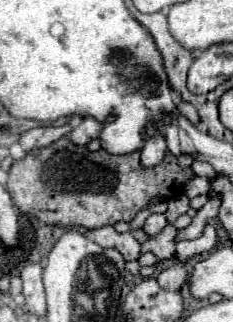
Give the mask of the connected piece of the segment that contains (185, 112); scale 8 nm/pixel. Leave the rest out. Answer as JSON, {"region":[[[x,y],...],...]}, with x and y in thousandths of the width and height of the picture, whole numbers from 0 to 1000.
{"region":[[[777,314],[768,326],[760,326],[760,339],[768,339],[768,351],[785,357],[785,363],[803,363],[828,388],[845,388],[845,376],[854,376],[854,357],[845,357],[845,339],[820,326],[820,320],[794,320],[794,314]]]}

